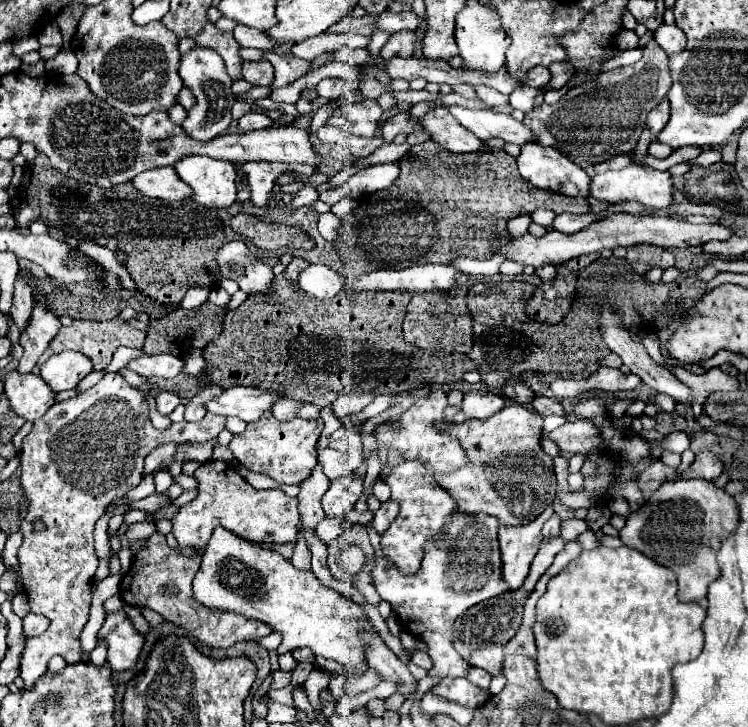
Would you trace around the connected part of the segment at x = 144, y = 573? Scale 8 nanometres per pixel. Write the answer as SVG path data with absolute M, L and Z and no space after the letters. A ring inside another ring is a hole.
M155 532L147 540L147 548L139 550L135 554L129 572L121 580L119 596L129 606L151 608L151 610L159 612L165 620L183 628L189 636L197 638L201 644L211 646L211 648L229 648L237 642L259 640L259 638L271 634L271 628L267 628L267 624L263 624L259 620L251 620L251 618L245 618L245 616L235 614L235 612L207 608L193 598L191 580L195 578L195 574L201 566L199 558L201 558L199 554L195 554L195 556L179 554L177 550L167 546L163 534Z

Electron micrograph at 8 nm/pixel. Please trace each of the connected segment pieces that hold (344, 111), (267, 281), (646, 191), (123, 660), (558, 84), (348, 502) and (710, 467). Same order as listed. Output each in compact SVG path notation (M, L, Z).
M367 100L361 104L349 104L349 106L337 108L333 112L333 116L327 120L327 124L341 126L355 136L373 138L381 114L383 114L383 110L377 104L377 100Z
M237 240L237 242L225 244L223 248L219 248L215 260L217 260L219 272L225 278L235 280L243 292L247 294L271 292L271 282L275 278L271 272L271 266L255 258L249 252L245 242Z
M631 162L627 168L623 168L619 172L597 174L597 176L593 176L593 182L591 182L591 196L597 200L611 202L611 204L635 200L647 208L667 208L673 204L673 194L675 194L675 188L673 188L669 172L645 170L643 166L639 166L635 162Z
M107 612L99 638L107 642L107 662L113 670L123 672L137 664L145 638L133 628L125 612Z
M557 62L549 66L551 79L547 82L545 90L560 89L567 84L575 71L568 62Z
M345 476L331 482L327 494L323 496L323 510L327 516L345 516L357 502L363 490L363 478Z
M701 452L701 454L697 454L695 462L691 464L691 468L681 478L705 478L705 480L713 480L721 472L723 472L723 464L711 452Z

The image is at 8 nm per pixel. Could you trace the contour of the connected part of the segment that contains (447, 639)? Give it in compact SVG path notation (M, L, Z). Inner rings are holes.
M455 510L447 516L445 526L439 530L439 534L433 540L427 540L421 568L417 574L411 576L401 574L391 560L379 554L379 548L375 550L377 560L373 568L373 584L379 596L391 604L401 628L411 632L417 640L429 644L429 658L433 662L429 676L459 678L467 674L469 664L455 652L451 644L453 622L455 618L463 616L463 612L473 604L479 604L509 590L509 584L501 580L497 526L499 520L485 512L467 514ZM451 576L463 576L463 590L455 590Z

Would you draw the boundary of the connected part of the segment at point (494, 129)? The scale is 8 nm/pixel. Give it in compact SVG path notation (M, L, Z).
M449 106L449 112L479 140L487 142L489 138L501 138L513 144L529 144L537 142L537 136L523 124L513 120L509 114L497 114L491 110L469 110L463 106Z

